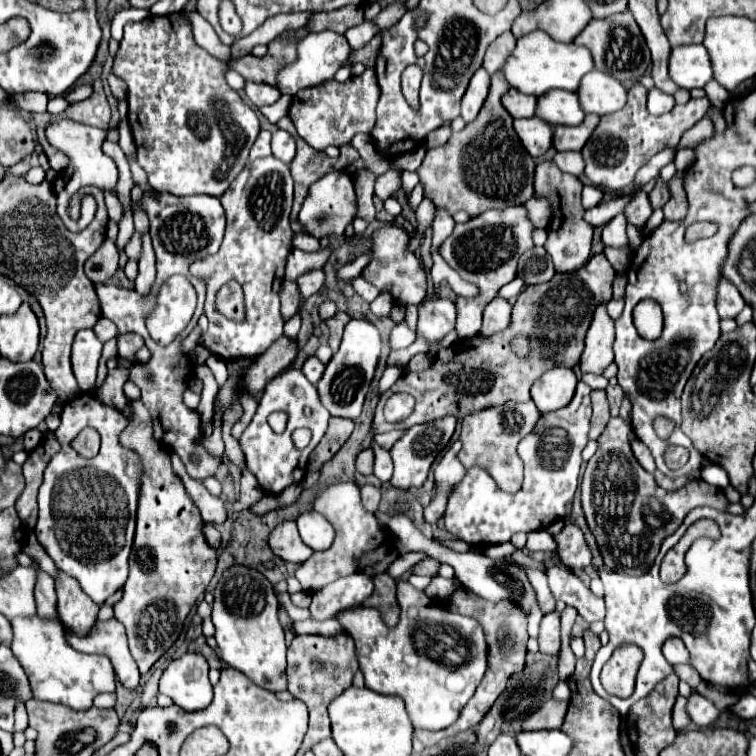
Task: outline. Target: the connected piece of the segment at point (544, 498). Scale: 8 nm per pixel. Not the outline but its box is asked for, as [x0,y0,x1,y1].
[443,382,591,548]

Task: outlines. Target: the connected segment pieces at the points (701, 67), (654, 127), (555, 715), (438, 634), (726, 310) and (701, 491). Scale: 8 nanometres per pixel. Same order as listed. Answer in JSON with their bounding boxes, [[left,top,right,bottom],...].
[[669,44,713,88],[581,82,711,190],[523,698,567,730],[337,580,485,730],[717,278,745,318],[581,418,729,576]]

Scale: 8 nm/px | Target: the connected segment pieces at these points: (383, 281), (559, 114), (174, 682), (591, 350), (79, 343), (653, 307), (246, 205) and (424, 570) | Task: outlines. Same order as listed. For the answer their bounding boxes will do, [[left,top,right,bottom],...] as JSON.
[[363,224,427,306],[537,90,585,126],[159,652,213,712],[581,304,613,374],[71,330,103,392],[633,300,663,340],[191,156,293,360],[413,558,441,578]]

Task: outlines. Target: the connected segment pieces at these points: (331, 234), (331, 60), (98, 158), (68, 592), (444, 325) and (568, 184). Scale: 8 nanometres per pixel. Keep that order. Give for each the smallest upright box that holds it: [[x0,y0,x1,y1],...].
[[299,170,355,240],[277,30,351,96],[47,120,117,212],[55,572,99,636],[389,298,457,368],[535,162,593,272]]

